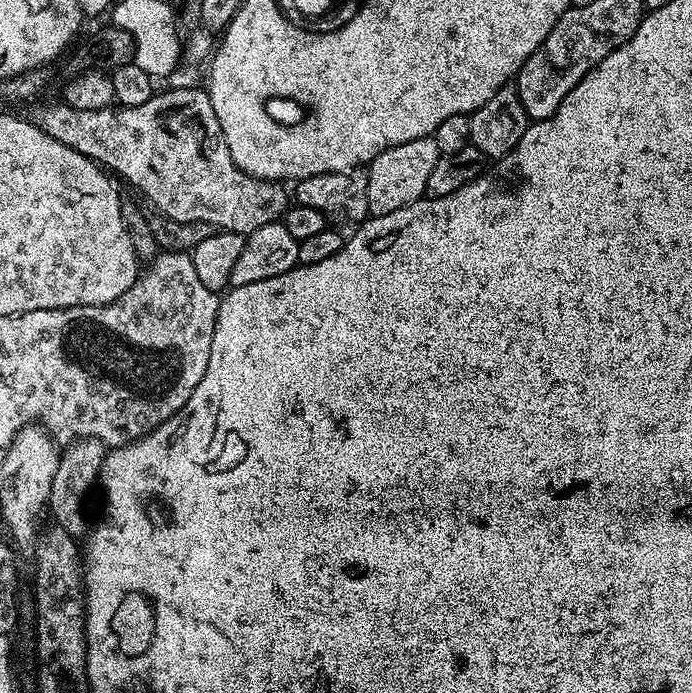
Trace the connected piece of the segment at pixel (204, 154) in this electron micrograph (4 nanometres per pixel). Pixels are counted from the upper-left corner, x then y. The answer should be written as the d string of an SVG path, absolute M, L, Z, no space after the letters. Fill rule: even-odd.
M203 87L172 88L169 92L157 91L146 102L142 102L142 106L130 106L129 108L109 106L102 110L78 110L74 106L63 102L48 105L39 104L37 103L35 105L37 108L30 113L30 119L33 124L37 124L43 132L50 134L50 138L58 138L58 142L62 142L62 146L70 146L74 150L78 150L84 156L89 156L92 160L95 160L97 164L103 166L109 173L115 174L117 177L120 175L126 183L133 184L166 219L173 220L176 224L192 224L197 220L200 224L209 224L209 229L212 230L247 234L258 230L258 226L277 223L283 217L285 210L290 207L290 192L289 189L288 192L284 189L287 187L283 183L254 178L250 174L238 170L238 166L234 166L234 162L230 158L230 150L226 146L223 136L220 135L220 123L214 114L214 106Z

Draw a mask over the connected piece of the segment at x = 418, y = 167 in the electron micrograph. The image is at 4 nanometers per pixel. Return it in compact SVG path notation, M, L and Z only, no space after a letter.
M414 138L410 142L402 142L402 146L390 146L390 150L382 150L378 158L367 165L368 174L368 210L371 215L394 214L394 210L402 210L416 200L421 199L428 191L430 173L441 156L435 139Z

